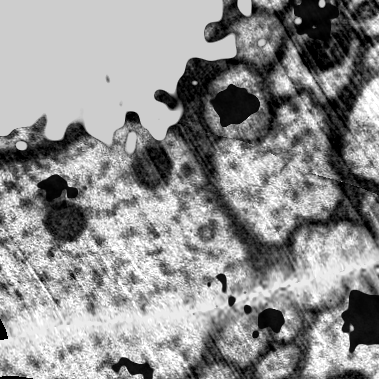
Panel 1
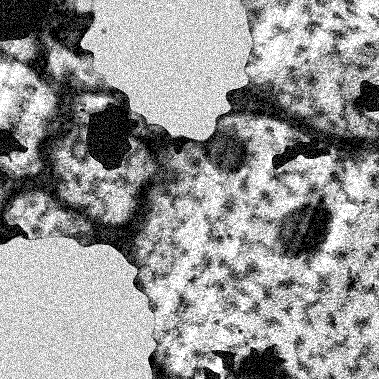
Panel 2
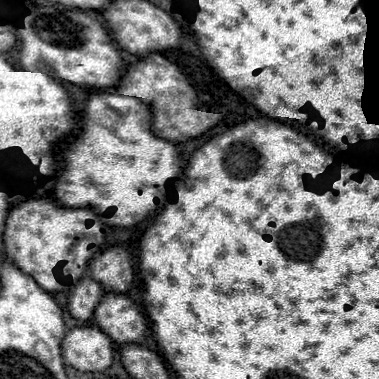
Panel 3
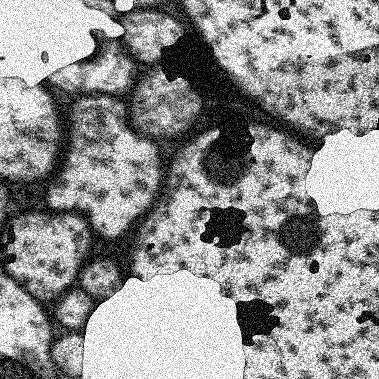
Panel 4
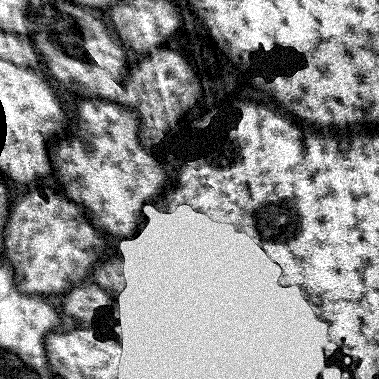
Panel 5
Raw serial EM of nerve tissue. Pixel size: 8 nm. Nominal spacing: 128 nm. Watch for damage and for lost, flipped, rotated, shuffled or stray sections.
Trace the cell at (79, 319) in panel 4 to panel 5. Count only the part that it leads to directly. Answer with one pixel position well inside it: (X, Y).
(85, 304)

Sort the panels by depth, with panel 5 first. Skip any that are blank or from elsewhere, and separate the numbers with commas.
5, 2, 3, 4, 1

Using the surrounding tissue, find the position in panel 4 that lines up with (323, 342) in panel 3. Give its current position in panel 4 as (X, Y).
(306, 344)

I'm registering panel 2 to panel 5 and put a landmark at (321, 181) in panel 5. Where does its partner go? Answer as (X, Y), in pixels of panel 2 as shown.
(343, 184)

